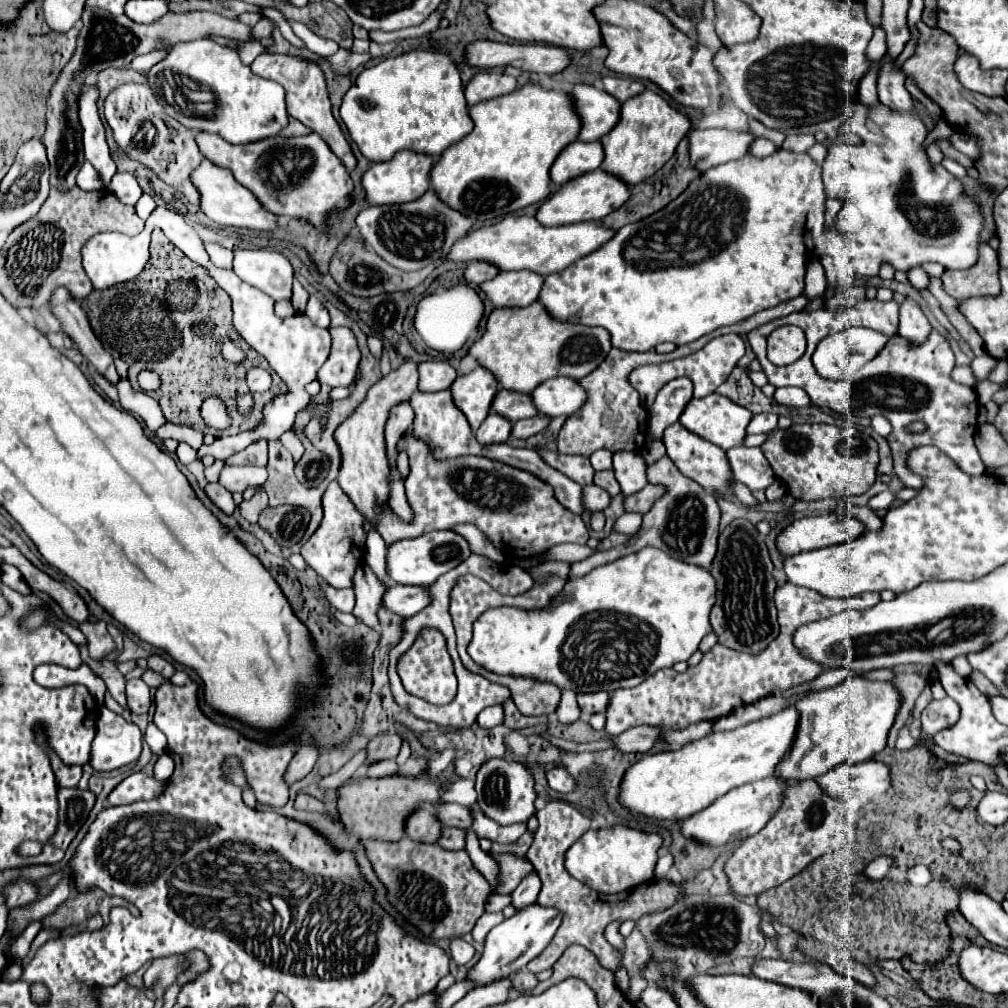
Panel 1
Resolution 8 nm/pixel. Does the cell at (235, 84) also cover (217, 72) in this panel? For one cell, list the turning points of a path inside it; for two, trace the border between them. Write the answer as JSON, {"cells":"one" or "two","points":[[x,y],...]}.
{"cells":"one","points":[[226,75]]}

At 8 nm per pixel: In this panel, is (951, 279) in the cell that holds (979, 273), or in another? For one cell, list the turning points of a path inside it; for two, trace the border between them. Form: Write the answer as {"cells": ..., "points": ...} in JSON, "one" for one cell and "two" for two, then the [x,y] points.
{"cells":"one","points":[[965,284]]}

